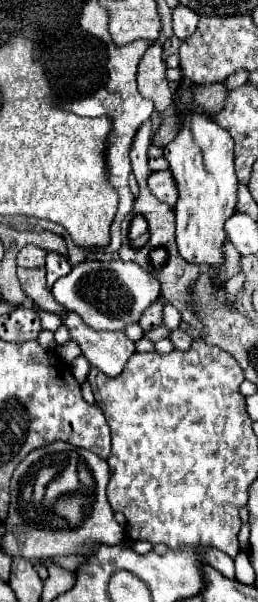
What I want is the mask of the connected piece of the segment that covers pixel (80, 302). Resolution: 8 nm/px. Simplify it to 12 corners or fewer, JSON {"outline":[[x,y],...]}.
{"outline":[[83,261],[53,297],[95,331],[121,331],[159,299],[137,263]]}

